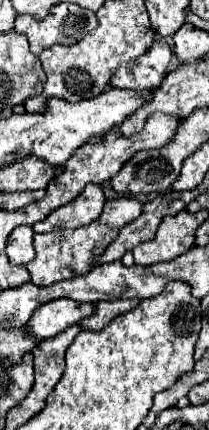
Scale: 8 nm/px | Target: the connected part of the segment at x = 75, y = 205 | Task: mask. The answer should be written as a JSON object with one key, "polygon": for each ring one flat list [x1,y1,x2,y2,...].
{"polygon":[[89,185,83,189,83,193,69,205,55,209,53,213,47,215,47,219,43,219,41,223,33,225,35,233,47,233,53,231,55,227,81,227,81,225,89,225,91,221,95,221,101,211,103,211,103,203,105,203,105,195,101,191,99,185]]}

